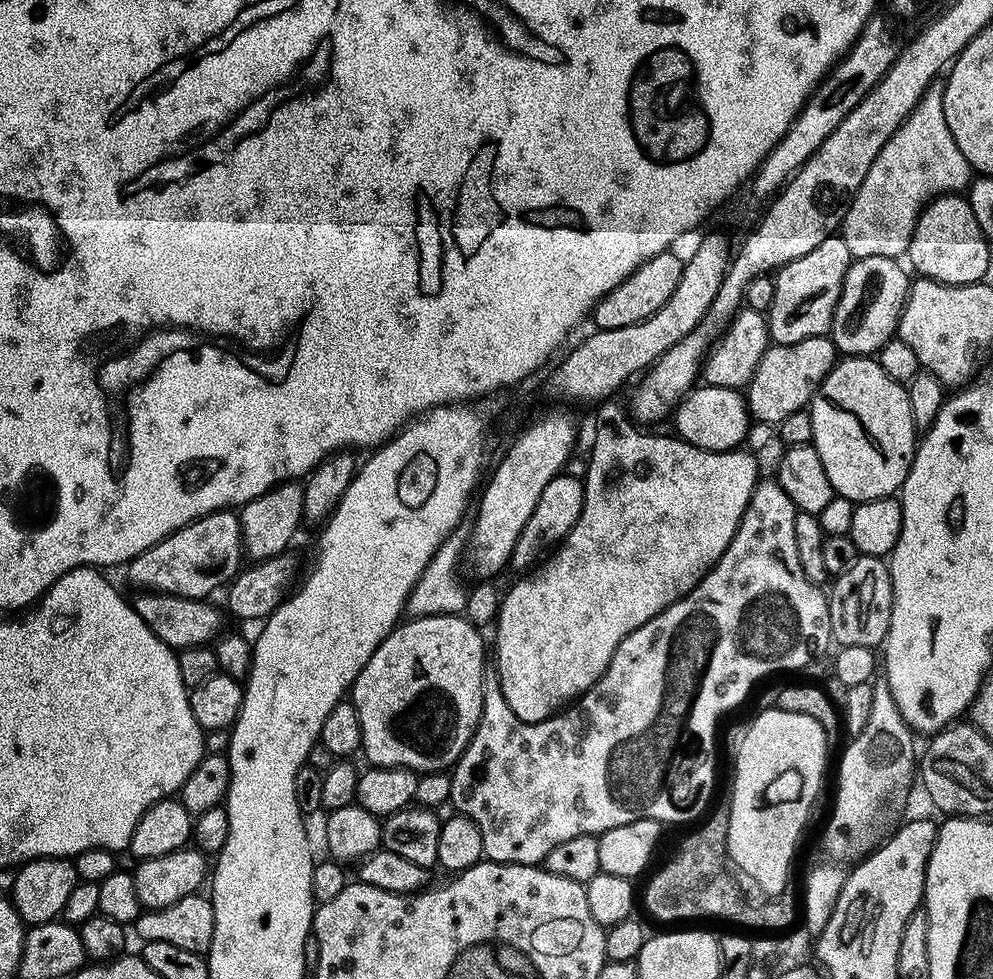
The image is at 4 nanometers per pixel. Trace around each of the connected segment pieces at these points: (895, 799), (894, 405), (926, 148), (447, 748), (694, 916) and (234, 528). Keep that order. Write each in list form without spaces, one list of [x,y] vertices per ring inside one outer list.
[[[880,678],[872,684],[872,689],[874,690],[874,699],[871,704],[870,709],[870,719],[866,722],[866,727],[862,729],[862,734],[851,737],[843,745],[844,753],[840,756],[840,777],[836,780],[836,805],[832,808],[832,817],[828,820],[828,829],[824,832],[824,848],[829,852],[831,859],[836,862],[844,862],[840,860],[852,860],[851,862],[859,861],[861,858],[868,855],[869,852],[873,851],[881,843],[882,837],[885,835],[884,826],[891,822],[892,815],[895,814],[896,810],[903,806],[904,799],[908,796],[908,787],[911,786],[912,780],[914,784],[914,773],[918,768],[918,744],[912,741],[912,736],[914,737],[913,729],[908,727],[906,721],[902,718],[902,712],[898,710],[898,702],[894,702],[894,694],[890,690],[887,680]]]
[[[872,356],[841,359],[820,383],[810,411],[811,445],[818,450],[822,466],[826,466],[835,495],[859,502],[899,493],[916,457],[918,429],[910,414],[907,387],[890,378],[879,359]]]
[[[929,90],[900,129],[888,139],[886,146],[882,146],[862,186],[847,205],[842,235],[850,254],[853,258],[903,257],[925,204],[937,196],[959,193],[969,184],[968,163],[950,134],[950,126],[946,126],[944,97],[939,91]]]
[[[463,615],[454,616],[418,616],[405,619],[393,628],[390,635],[385,638],[378,650],[370,654],[370,662],[362,666],[358,678],[352,683],[350,689],[350,702],[358,710],[358,722],[362,726],[362,752],[368,755],[368,764],[378,768],[407,768],[409,772],[423,774],[425,772],[443,772],[451,769],[460,760],[466,750],[470,738],[480,725],[482,714],[482,698],[484,697],[484,640],[480,637],[481,629],[471,624]]]
[[[730,803],[718,804],[691,829],[693,832],[673,850],[672,857],[649,878],[644,888],[644,904],[649,914],[656,920],[708,920],[713,916],[716,920],[733,920],[736,926],[744,926],[740,924],[752,920],[756,928],[784,928],[795,920],[797,923],[798,896],[792,890],[785,891],[782,898],[769,903],[772,904],[769,908],[756,908],[753,912],[744,901],[735,878],[728,873]]]
[[[221,510],[198,518],[185,528],[179,528],[150,550],[128,561],[128,580],[136,590],[165,592],[171,596],[185,596],[191,600],[211,597],[211,592],[236,575],[242,567],[244,536],[240,533],[240,518],[235,511]]]

